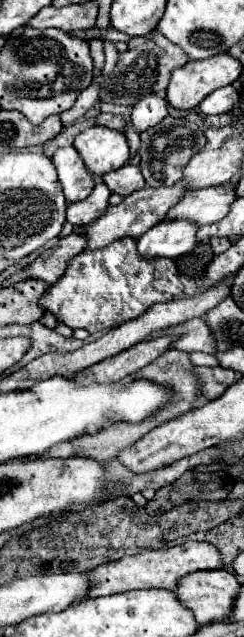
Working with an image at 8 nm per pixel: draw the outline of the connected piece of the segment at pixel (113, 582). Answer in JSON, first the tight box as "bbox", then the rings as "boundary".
{"bbox":[88,542,224,596],"boundary":[[[184,542],[180,546],[172,546],[166,550],[144,550],[134,556],[124,556],[116,562],[108,562],[106,566],[98,566],[96,570],[88,572],[94,586],[92,586],[92,596],[108,596],[108,594],[118,594],[118,592],[128,592],[128,590],[142,590],[142,588],[168,588],[176,590],[180,578],[198,572],[198,570],[220,570],[224,568],[222,554],[216,546],[208,542]]]}

